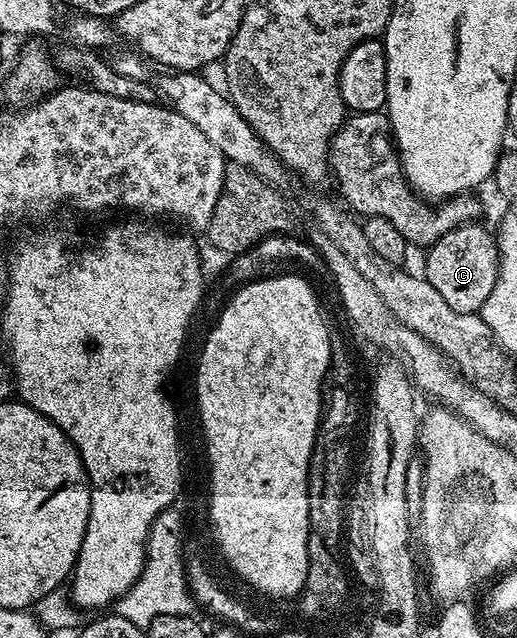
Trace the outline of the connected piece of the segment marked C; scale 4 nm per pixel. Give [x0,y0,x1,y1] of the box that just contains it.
[424,221,501,314]

